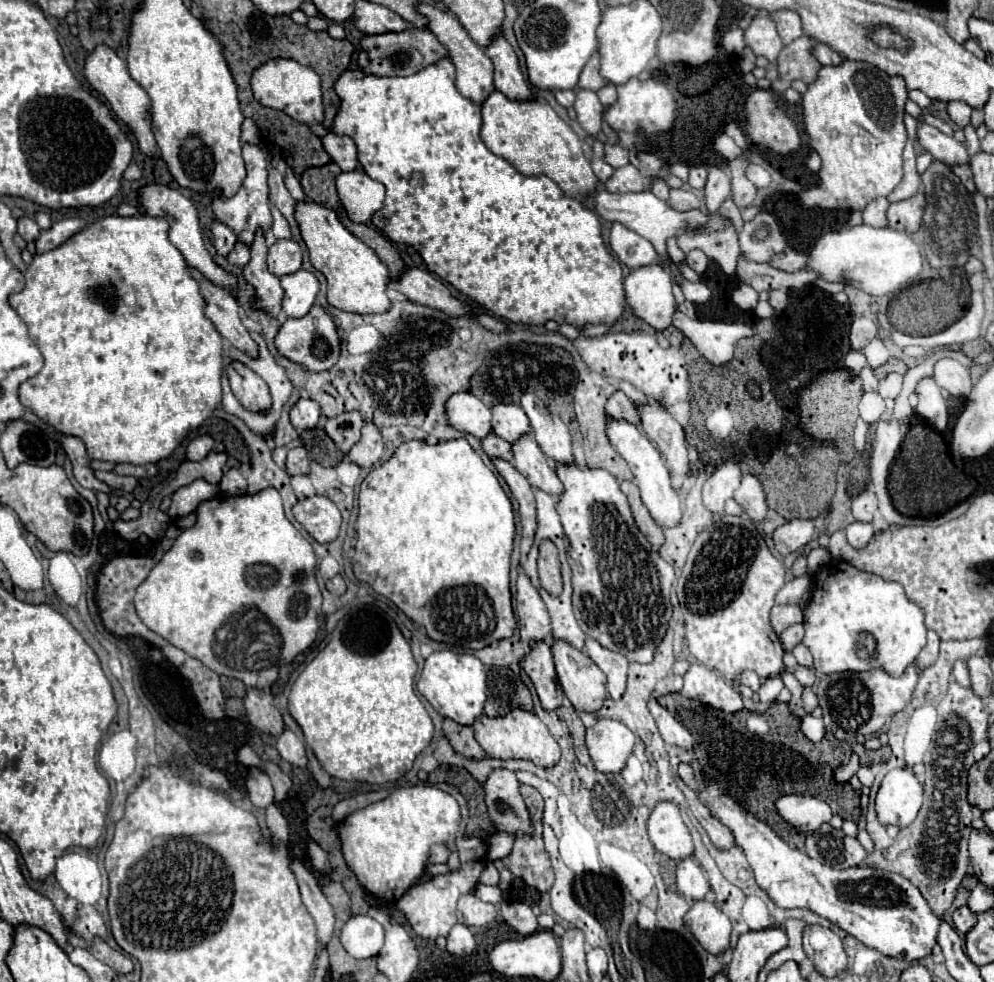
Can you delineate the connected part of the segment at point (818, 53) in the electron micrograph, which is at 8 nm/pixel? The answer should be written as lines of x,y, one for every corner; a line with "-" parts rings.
815,44
815,50
813,50
815,58
823,64
823,66
839,66
843,62
841,54
835,52
833,48
829,48
827,44

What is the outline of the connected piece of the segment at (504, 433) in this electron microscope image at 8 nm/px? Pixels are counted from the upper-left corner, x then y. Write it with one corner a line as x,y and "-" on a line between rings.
497,402
491,406
491,426
493,432
507,442
517,440
525,432
531,432
529,418
521,410
521,406
507,402

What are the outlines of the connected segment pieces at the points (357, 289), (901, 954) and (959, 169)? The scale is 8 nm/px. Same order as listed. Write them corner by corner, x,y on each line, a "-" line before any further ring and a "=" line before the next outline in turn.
299,200
295,204
295,220
301,230
301,238
309,250
309,258
315,270
327,280
327,300
333,308
355,314
381,314
389,308
385,294
389,272
377,254
353,236
337,218
337,214
321,202
=
697,761
681,763
677,776
699,796
711,814
731,830
737,846
745,852
755,872
759,888
765,890
779,908
807,908
855,936
865,946
897,960
915,962
931,954
939,930
939,918
931,912
919,888
915,888
907,878
867,866
847,870
823,866
805,852
791,848
763,820
747,812
747,808
743,808
733,796
727,796
719,784
711,784
711,780
707,780
697,767
=
947,164
951,168
951,172
955,172
955,176
959,176
961,184
971,192
975,194
975,184
973,184
973,178
971,178
971,166
969,164

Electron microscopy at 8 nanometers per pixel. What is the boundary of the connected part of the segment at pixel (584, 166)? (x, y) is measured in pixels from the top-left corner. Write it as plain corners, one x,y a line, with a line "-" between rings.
493,90
481,104
481,118
481,140
493,154
509,160
521,174
545,174
557,182
567,196
579,200
599,186
591,164
583,154
581,140
547,102
511,100
503,96
503,92

